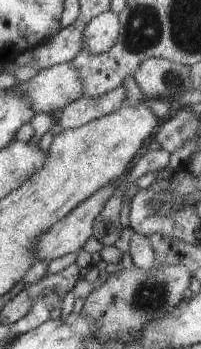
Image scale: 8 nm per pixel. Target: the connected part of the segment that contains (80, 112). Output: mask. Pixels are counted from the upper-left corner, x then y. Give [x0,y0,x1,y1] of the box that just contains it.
[51,86,126,129]

